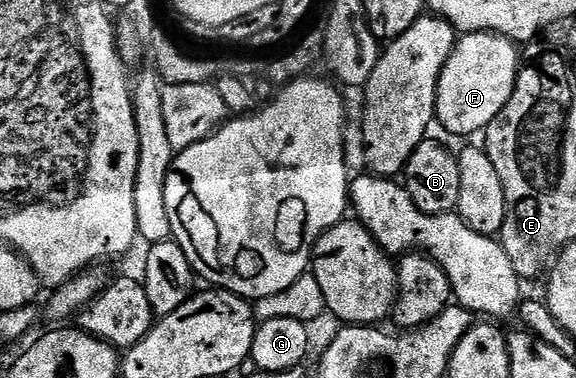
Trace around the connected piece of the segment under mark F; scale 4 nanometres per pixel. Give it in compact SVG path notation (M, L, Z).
M462 34L440 72L434 109L437 125L450 134L485 131L512 96L520 69L518 50L515 43L499 34Z

